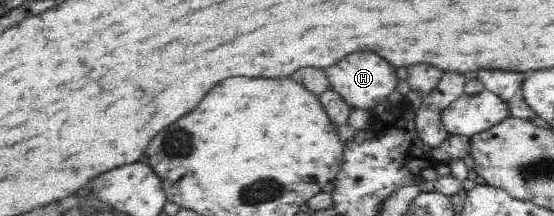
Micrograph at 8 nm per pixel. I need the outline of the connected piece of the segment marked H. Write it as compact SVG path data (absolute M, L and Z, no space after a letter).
M353 52L339 60L339 64L329 66L327 76L330 87L349 105L349 108L372 109L375 105L387 101L388 96L396 90L399 79L395 68L375 52Z

